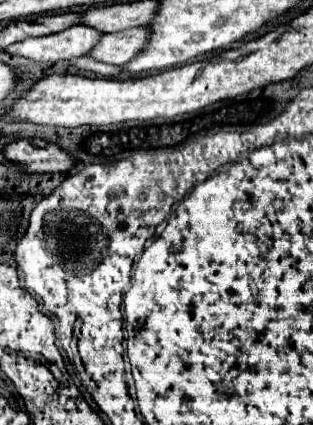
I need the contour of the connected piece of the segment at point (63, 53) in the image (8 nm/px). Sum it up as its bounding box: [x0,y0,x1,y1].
[9,25,105,63]

